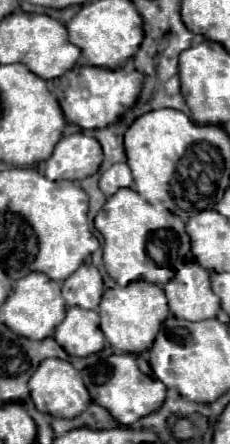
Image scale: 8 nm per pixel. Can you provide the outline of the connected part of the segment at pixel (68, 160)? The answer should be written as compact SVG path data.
M82 132L64 136L52 156L46 160L48 180L84 180L98 172L102 164L102 148L96 138Z

